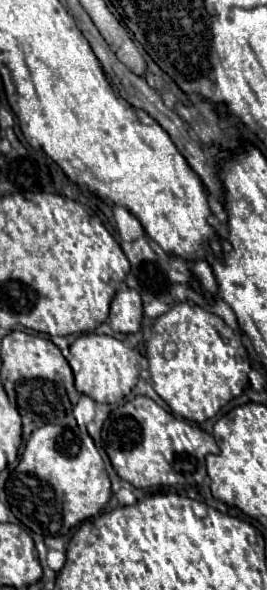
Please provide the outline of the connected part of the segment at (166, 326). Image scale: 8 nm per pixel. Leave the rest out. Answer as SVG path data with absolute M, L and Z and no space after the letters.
M180 303L174 305L168 313L156 317L150 341L146 343L146 357L150 363L150 377L154 391L168 403L168 407L176 417L182 417L186 421L202 423L206 419L212 419L226 403L240 397L250 383L248 379L250 359L242 347L240 333L230 329L224 323L224 319L198 305Z

